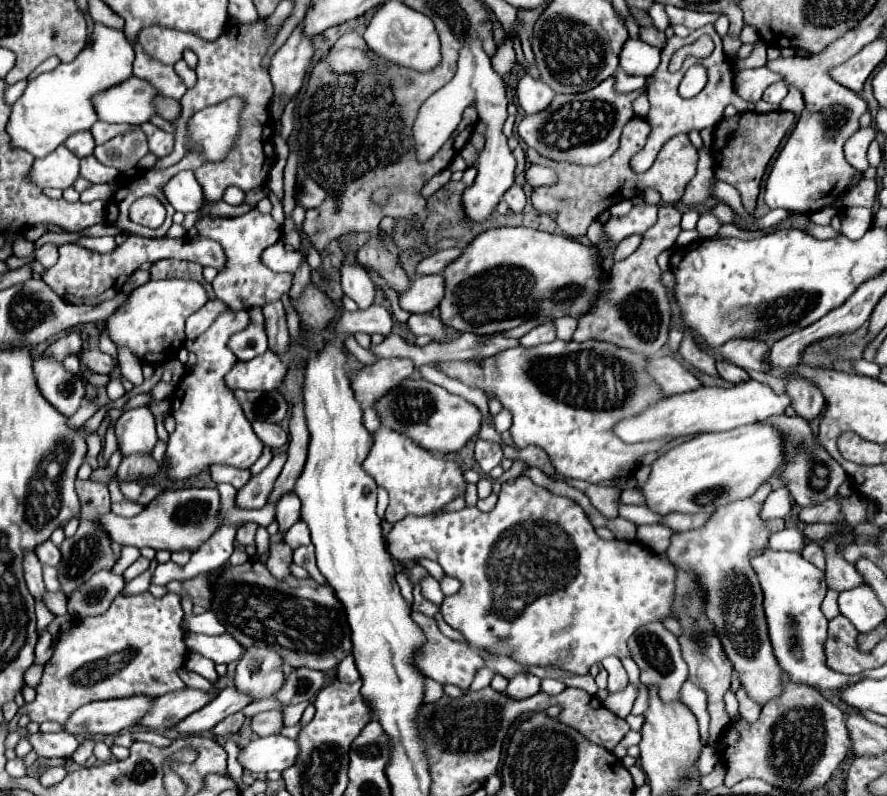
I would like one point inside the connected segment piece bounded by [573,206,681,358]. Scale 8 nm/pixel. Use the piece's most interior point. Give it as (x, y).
(633, 312)

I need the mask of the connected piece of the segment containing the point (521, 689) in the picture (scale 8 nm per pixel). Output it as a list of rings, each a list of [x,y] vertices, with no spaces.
[[[521,672],[509,680],[509,686],[505,688],[505,694],[519,700],[529,698],[541,690],[541,680],[529,672]]]

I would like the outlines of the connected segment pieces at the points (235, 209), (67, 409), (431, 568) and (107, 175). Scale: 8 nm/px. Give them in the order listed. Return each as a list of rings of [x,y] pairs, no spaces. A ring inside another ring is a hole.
[[[220,201],[218,203],[207,206],[204,210],[205,214],[209,216],[240,216],[249,212],[253,208],[254,207],[247,206],[246,204],[232,206],[224,201]]]
[[[39,356],[33,364],[41,394],[65,416],[73,416],[85,398],[85,382],[63,368],[51,356]]]
[[[419,558],[419,560],[415,560],[417,564],[421,564],[435,580],[441,580],[441,576],[443,576],[443,570],[441,570],[441,566],[437,564],[437,562],[433,562],[433,560],[427,560],[427,558]]]
[[[87,156],[81,160],[81,176],[89,180],[91,184],[101,184],[101,182],[111,182],[113,178],[119,176],[115,168],[107,168],[101,162],[97,162],[95,156]]]

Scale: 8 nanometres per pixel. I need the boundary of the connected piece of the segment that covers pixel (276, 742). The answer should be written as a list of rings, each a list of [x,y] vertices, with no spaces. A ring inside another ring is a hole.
[[[273,734],[249,742],[245,748],[241,748],[237,760],[251,774],[267,774],[271,770],[283,772],[295,762],[297,754],[299,746],[295,740]]]

